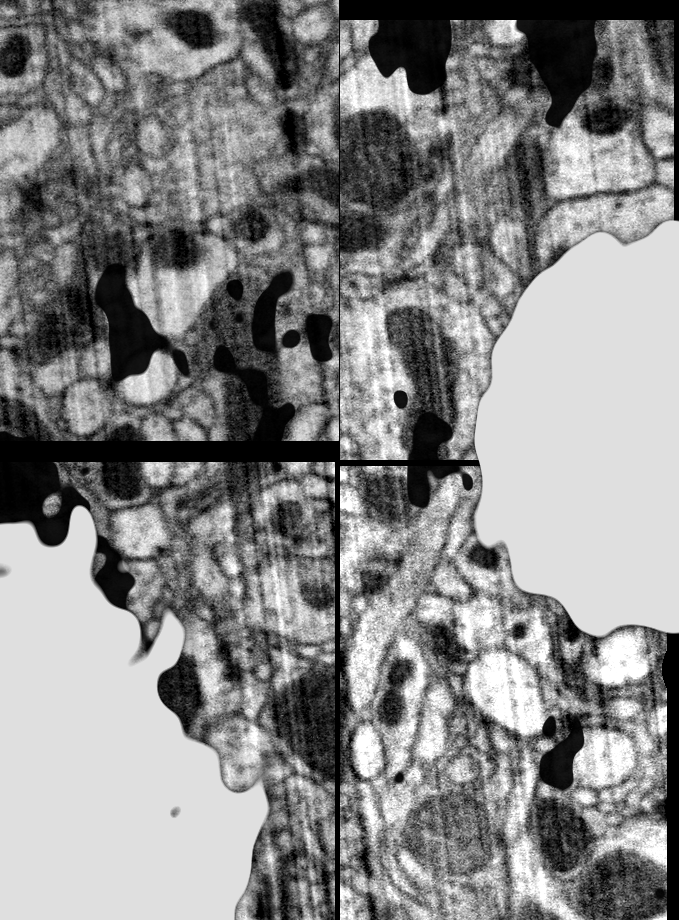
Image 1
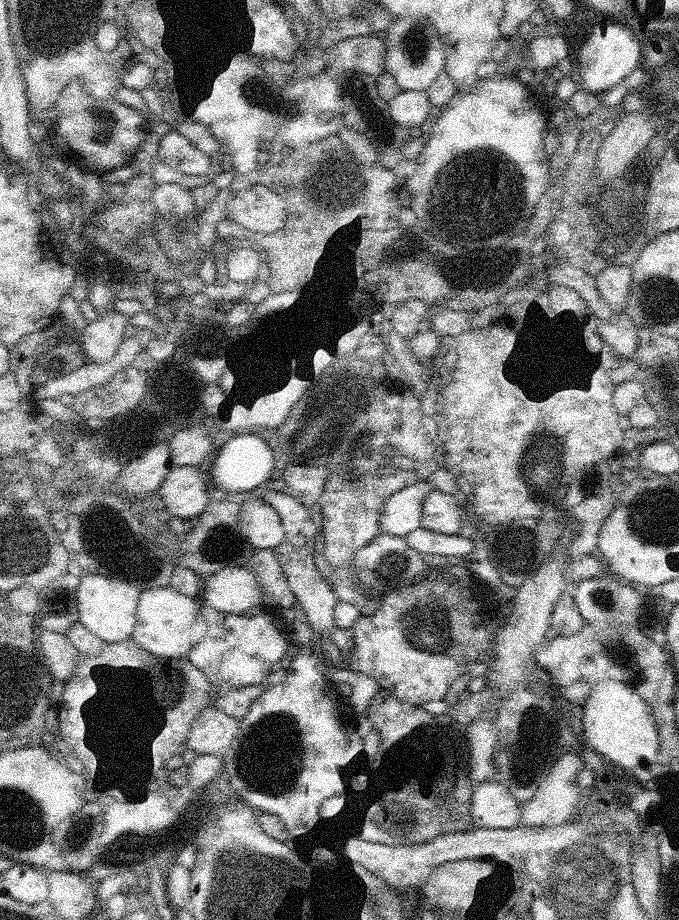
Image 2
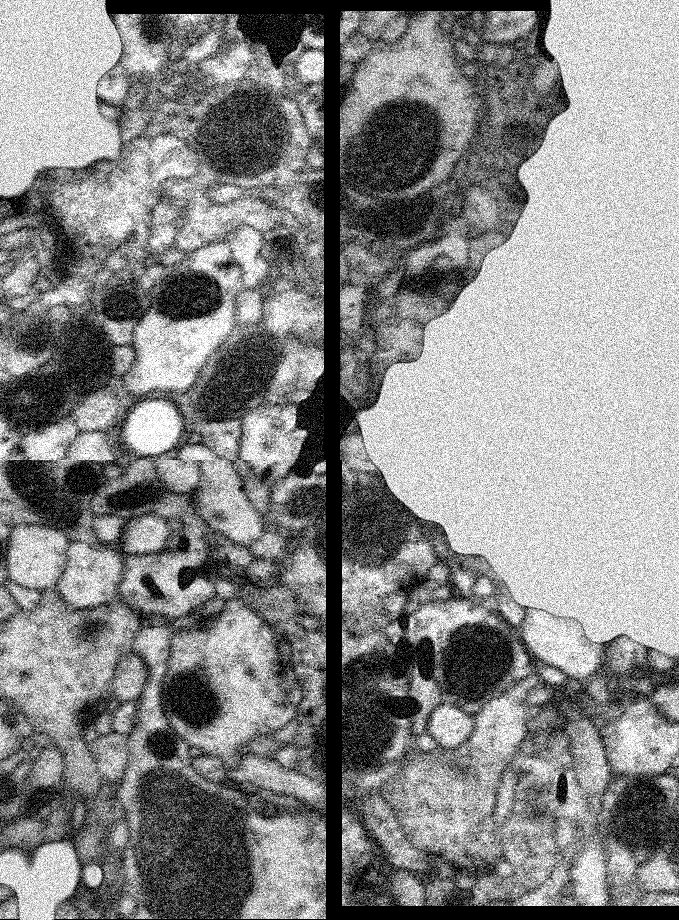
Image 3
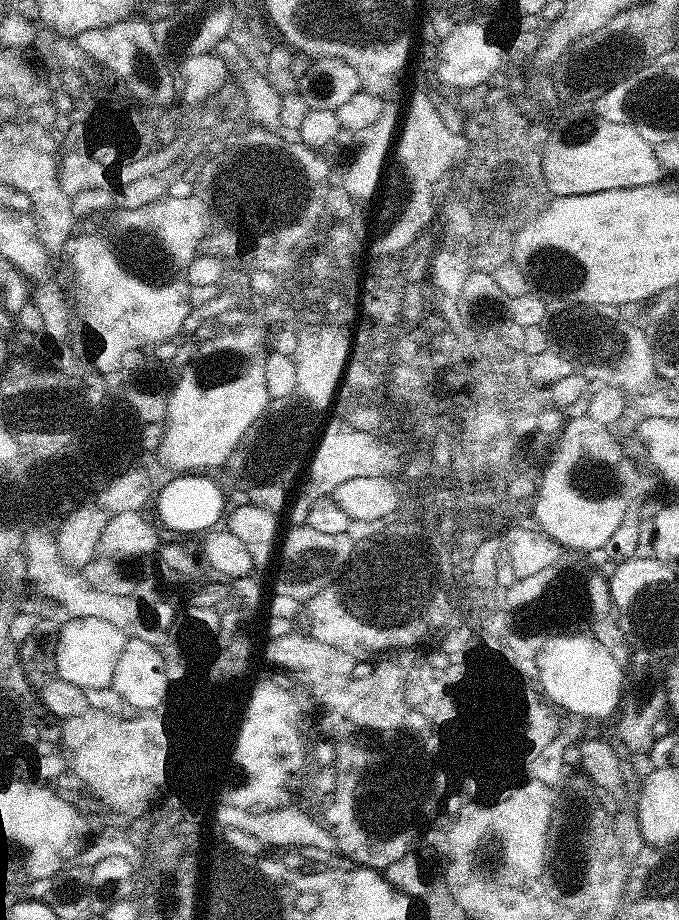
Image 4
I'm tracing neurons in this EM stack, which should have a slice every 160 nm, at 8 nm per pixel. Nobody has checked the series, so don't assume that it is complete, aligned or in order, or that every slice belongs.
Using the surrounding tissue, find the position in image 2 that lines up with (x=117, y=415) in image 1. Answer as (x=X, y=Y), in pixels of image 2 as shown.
(x=224, y=493)

